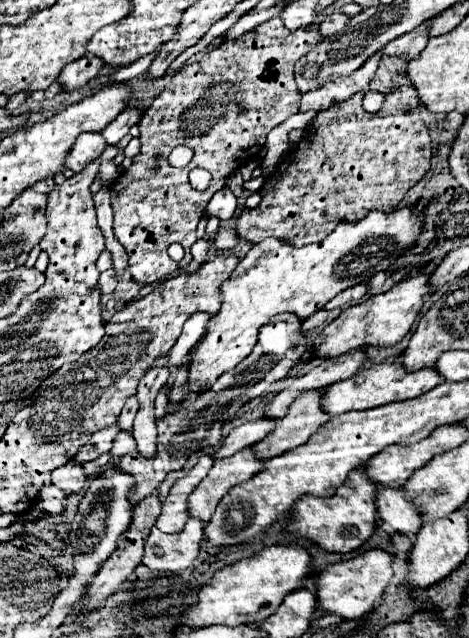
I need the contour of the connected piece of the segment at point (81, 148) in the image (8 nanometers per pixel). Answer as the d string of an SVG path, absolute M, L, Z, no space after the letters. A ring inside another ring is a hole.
M84 132L80 134L71 156L67 156L67 168L75 172L83 172L85 166L97 160L107 146L109 144L103 140L101 133Z

